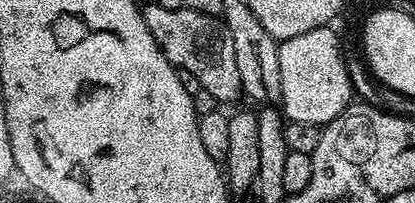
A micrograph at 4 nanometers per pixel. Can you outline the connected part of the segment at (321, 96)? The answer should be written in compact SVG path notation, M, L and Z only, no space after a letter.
M328 25L309 29L309 33L300 33L298 37L289 37L278 44L281 110L290 121L326 125L348 110L353 102L345 51L339 48L339 35L333 28Z

